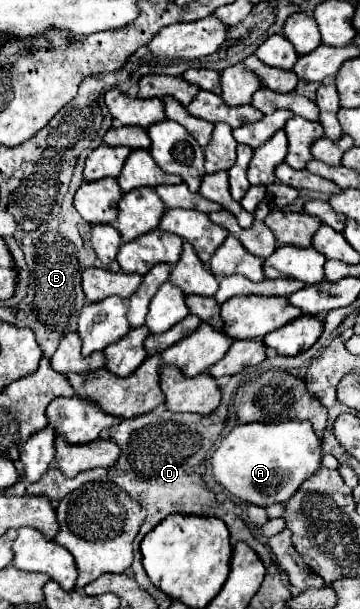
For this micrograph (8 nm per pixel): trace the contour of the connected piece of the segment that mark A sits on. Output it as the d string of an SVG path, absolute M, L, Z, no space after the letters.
M282 421L282 423L246 423L236 425L230 435L226 435L220 443L220 447L212 455L212 467L214 467L214 479L232 495L260 505L268 507L272 503L286 503L298 487L310 479L322 465L322 441L316 437L312 423L308 421Z

